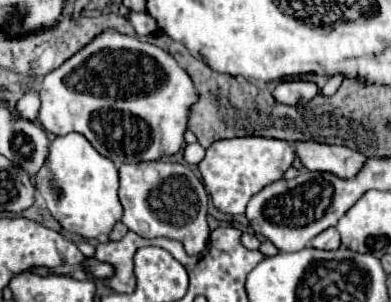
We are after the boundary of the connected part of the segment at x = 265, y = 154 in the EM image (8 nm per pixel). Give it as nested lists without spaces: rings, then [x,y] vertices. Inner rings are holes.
[[[232,138],[214,142],[206,150],[204,160],[198,164],[201,179],[210,190],[214,206],[222,214],[244,214],[248,200],[260,192],[264,186],[280,180],[284,172],[294,162],[294,148],[288,142],[278,142],[274,138]]]

